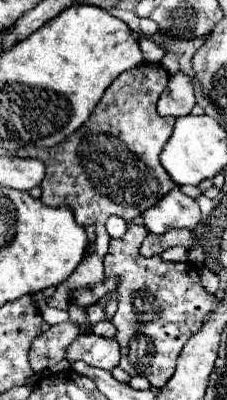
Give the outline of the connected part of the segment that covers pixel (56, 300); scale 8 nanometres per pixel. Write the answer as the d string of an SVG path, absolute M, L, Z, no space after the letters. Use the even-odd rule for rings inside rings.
M140 64L138 68L122 72L122 76L108 86L88 122L62 140L62 144L54 148L18 150L18 156L36 158L46 164L46 178L40 184L44 204L70 206L80 226L96 226L96 250L82 260L74 274L56 288L52 297L46 299L49 307L66 312L66 300L74 288L104 278L102 258L110 240L104 224L112 214L130 222L176 186L170 176L166 176L158 158L174 128L174 118L162 118L156 112L156 102L166 84L168 72L162 70L160 64Z

